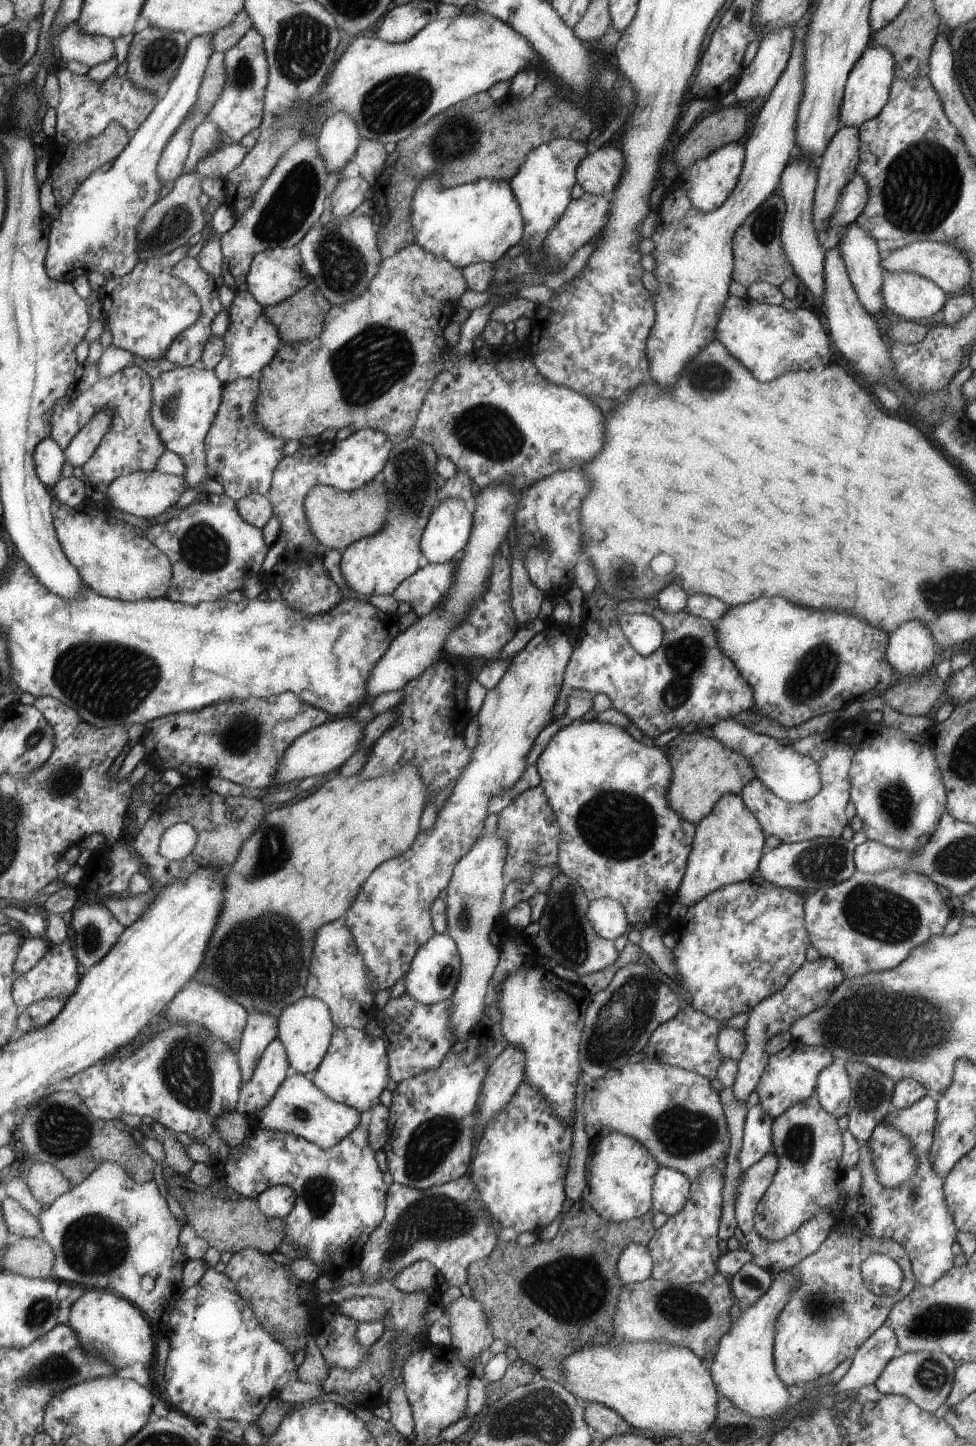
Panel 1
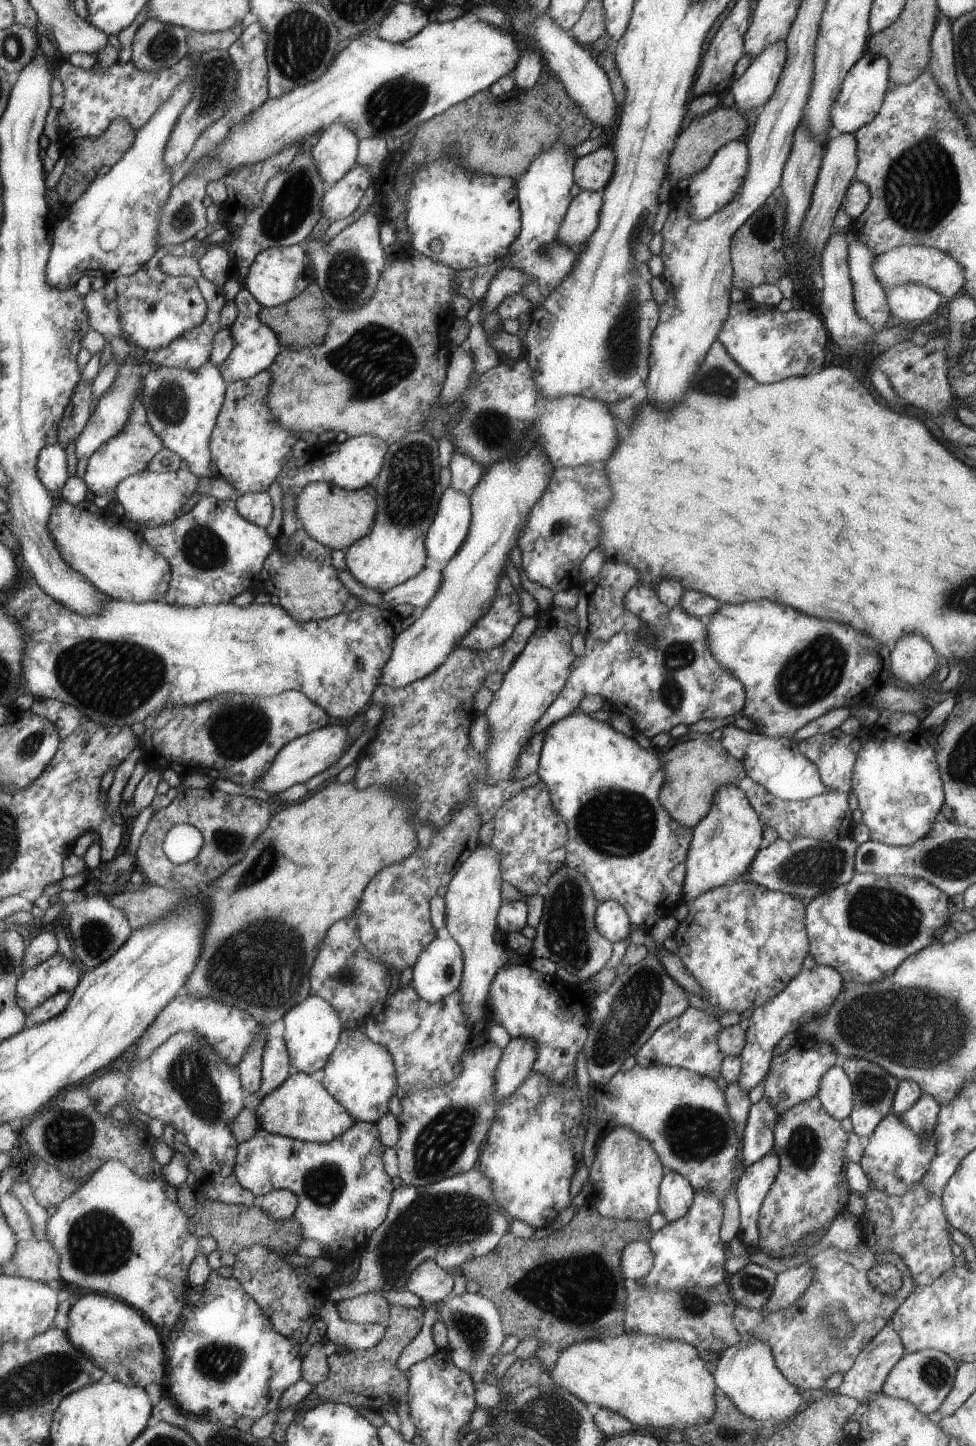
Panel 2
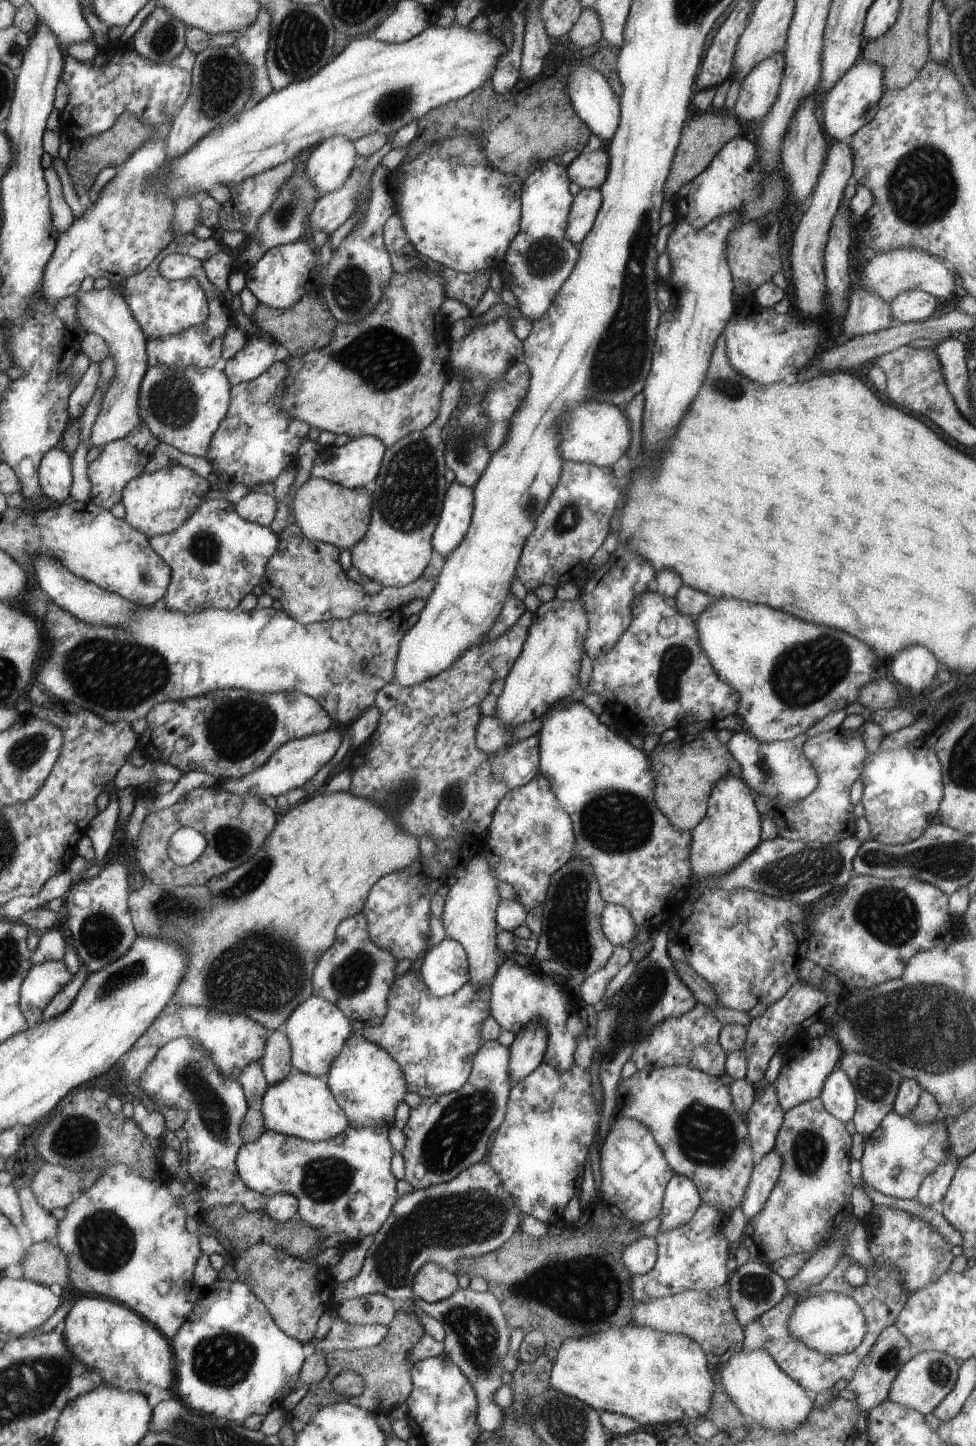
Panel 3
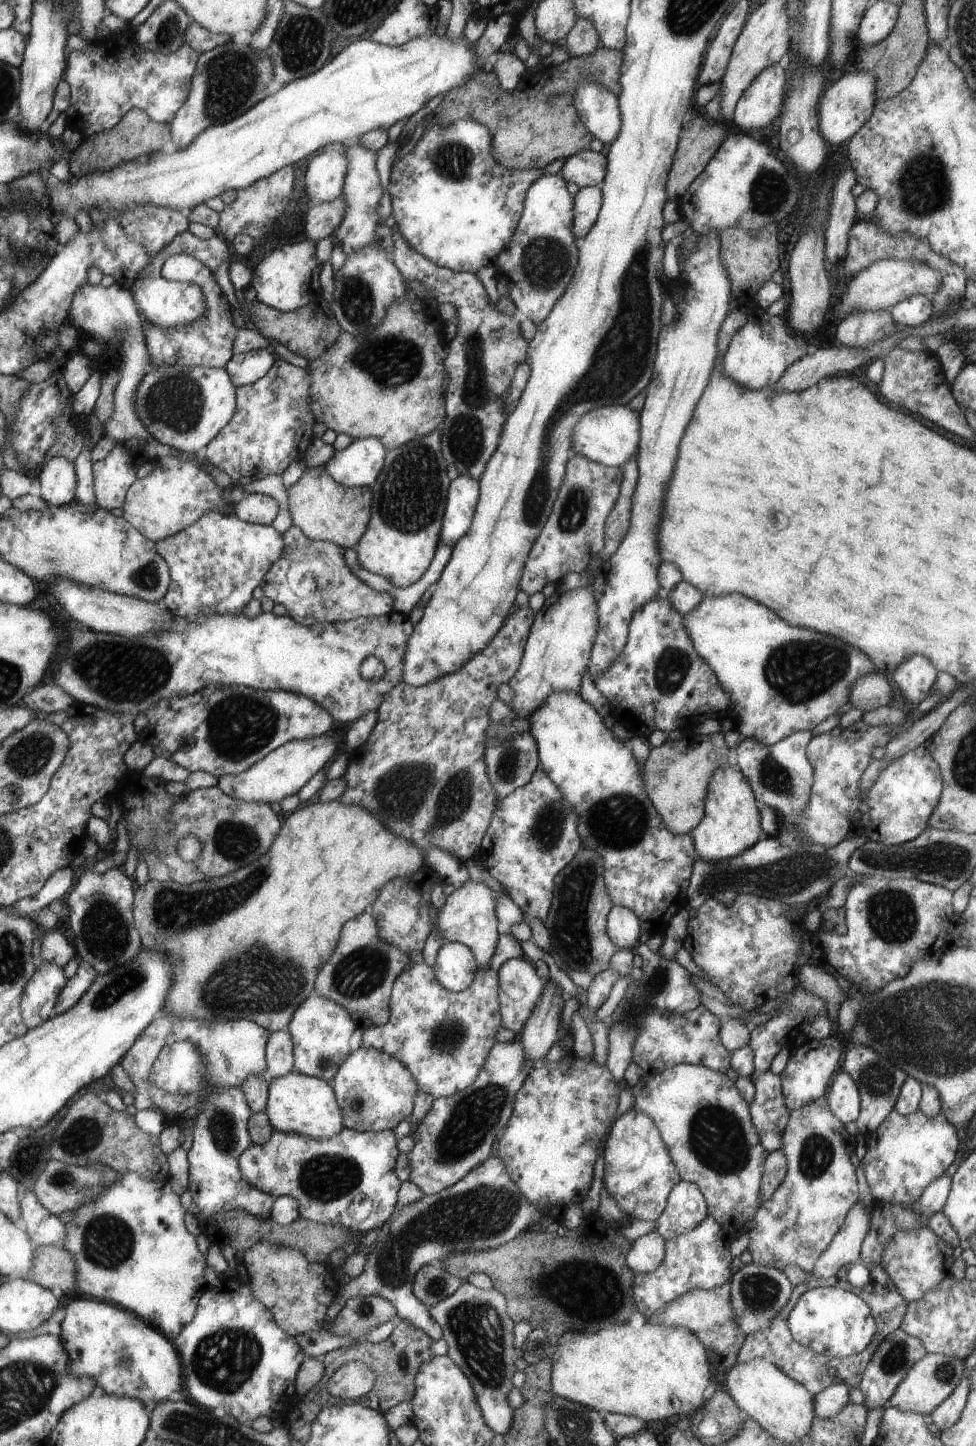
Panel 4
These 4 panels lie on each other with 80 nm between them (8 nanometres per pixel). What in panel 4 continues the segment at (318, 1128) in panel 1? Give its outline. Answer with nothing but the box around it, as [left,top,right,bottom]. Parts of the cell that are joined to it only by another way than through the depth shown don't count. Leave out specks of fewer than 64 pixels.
[265,1071,345,1139]

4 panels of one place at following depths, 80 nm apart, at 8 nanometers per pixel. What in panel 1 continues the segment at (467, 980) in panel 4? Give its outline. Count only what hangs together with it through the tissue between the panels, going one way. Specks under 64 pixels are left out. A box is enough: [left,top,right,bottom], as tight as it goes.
[406,933,462,1005]

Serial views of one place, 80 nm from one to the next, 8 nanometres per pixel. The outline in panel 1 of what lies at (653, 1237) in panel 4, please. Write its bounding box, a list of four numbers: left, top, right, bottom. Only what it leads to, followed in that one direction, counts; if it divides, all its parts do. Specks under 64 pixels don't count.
[616,1243,653,1285]

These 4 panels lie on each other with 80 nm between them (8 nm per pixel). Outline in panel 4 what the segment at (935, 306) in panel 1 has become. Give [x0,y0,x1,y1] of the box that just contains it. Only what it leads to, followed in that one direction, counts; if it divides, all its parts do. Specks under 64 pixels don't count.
[891,295,932,327]

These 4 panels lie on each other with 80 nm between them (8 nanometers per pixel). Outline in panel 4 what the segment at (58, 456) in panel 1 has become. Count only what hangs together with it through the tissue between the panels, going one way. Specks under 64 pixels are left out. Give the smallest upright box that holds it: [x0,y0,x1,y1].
[39,457,78,507]

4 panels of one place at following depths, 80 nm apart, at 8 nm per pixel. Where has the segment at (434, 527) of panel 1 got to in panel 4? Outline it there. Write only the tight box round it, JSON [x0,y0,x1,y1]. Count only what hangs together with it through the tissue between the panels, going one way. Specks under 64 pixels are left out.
[441,475,480,544]

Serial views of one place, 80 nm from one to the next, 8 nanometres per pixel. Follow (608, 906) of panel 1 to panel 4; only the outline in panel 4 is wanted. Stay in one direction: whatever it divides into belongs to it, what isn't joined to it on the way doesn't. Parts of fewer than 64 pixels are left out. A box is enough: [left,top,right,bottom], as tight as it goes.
[607,905,642,951]

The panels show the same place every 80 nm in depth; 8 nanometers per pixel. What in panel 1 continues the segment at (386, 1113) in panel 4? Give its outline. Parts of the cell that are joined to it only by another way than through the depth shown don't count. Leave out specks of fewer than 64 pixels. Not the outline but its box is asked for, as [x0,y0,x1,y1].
[313,1026,389,1119]

